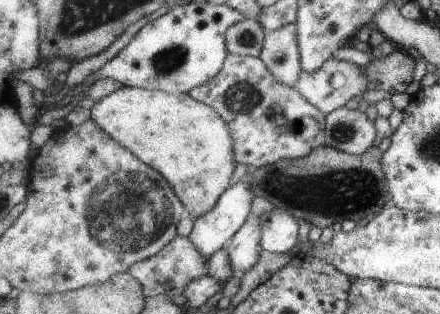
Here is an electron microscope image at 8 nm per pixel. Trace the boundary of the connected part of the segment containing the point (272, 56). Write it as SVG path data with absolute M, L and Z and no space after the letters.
M300 21L268 32L260 56L281 81L296 88L303 71L303 54L299 40Z

